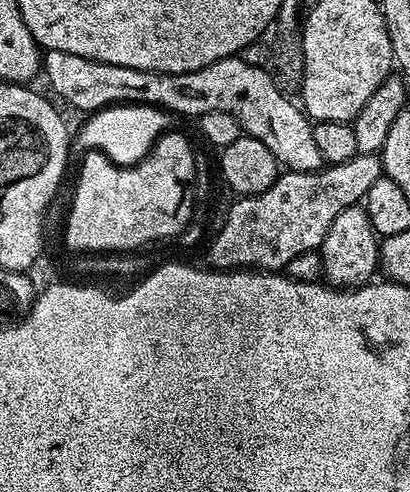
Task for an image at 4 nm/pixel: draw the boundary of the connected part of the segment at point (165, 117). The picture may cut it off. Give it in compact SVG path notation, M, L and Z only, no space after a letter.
M151 105L109 106L92 114L75 135L75 145L82 152L98 151L104 153L117 165L131 166L141 161L153 148L154 142L169 128L170 116L164 110Z

